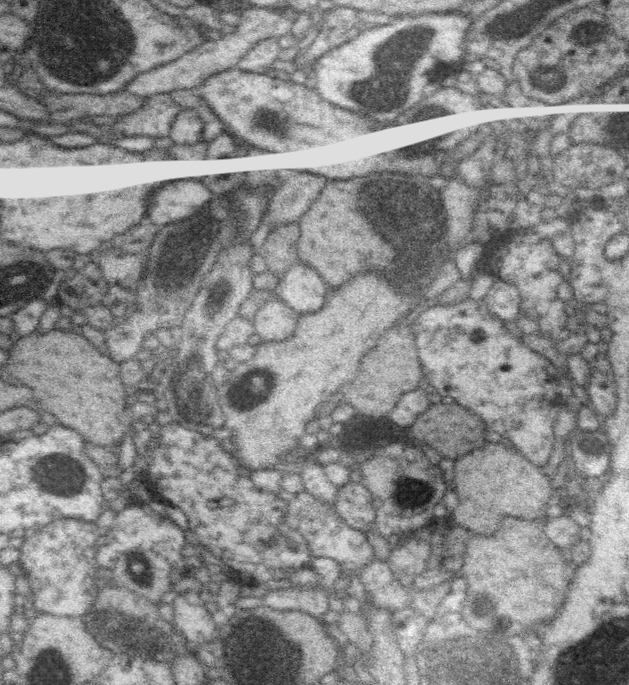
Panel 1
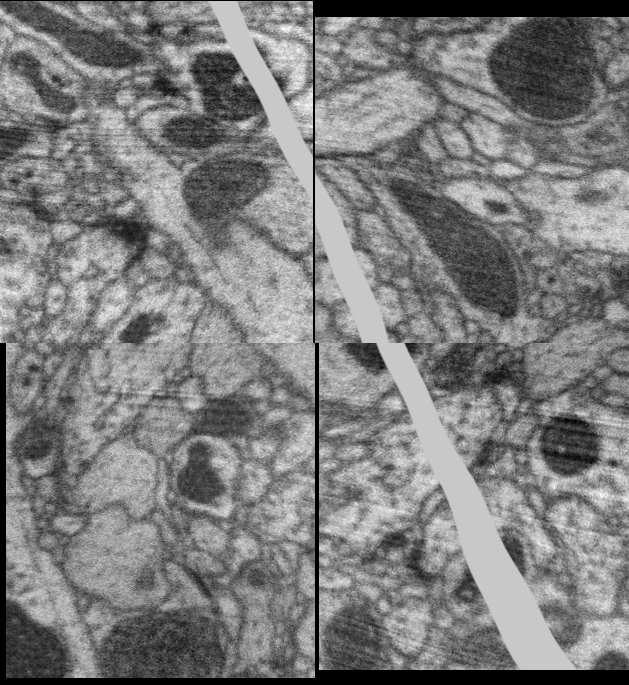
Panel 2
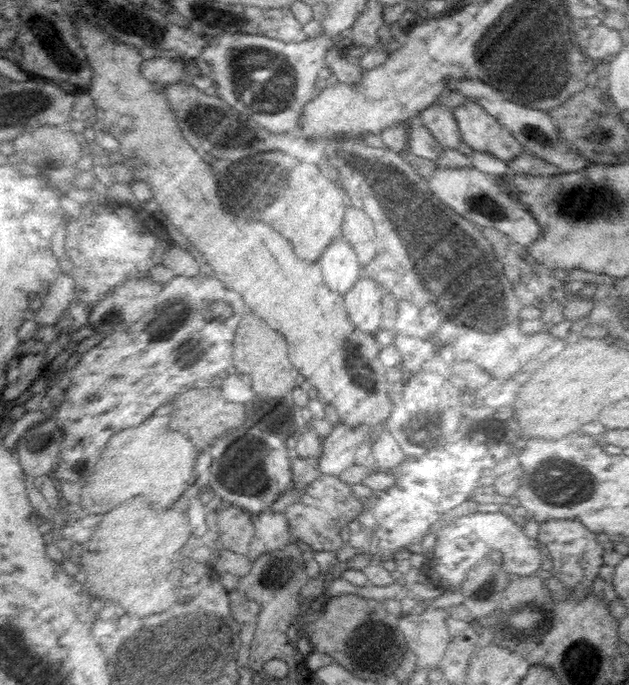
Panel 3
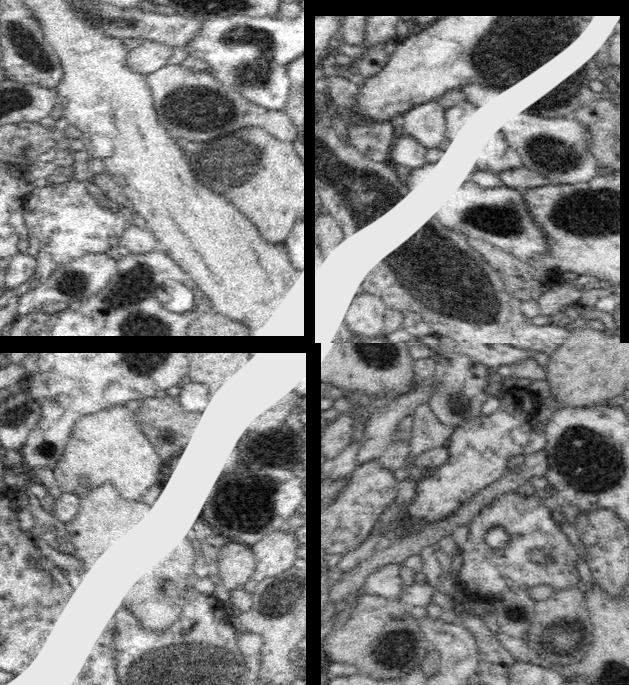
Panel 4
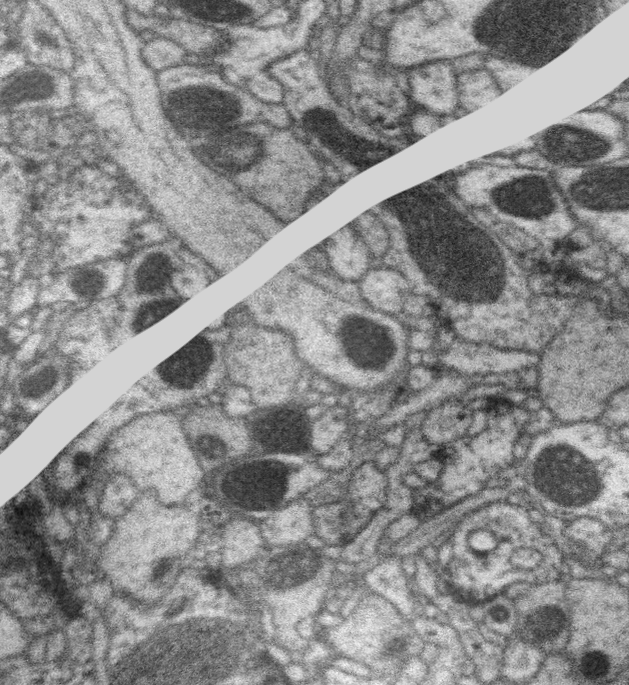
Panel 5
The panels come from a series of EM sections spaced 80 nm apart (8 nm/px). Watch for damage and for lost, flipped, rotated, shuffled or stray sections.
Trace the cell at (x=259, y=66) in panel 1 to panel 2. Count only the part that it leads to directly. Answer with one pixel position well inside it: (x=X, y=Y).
(x=361, y=49)

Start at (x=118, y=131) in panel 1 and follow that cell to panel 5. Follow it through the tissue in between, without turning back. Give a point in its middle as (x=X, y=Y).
(x=479, y=93)

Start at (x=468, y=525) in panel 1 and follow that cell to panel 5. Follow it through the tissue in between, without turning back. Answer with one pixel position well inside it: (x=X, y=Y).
(x=156, y=452)

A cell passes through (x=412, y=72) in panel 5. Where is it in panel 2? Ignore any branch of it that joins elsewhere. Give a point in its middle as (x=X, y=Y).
(x=453, y=136)

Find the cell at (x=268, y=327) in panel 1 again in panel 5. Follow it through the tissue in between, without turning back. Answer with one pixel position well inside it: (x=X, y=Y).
(x=387, y=288)

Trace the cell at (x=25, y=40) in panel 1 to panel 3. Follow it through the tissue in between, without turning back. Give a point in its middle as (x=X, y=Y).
(x=604, y=42)

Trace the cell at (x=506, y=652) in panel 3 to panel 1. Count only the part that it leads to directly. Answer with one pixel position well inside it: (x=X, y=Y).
(x=136, y=684)

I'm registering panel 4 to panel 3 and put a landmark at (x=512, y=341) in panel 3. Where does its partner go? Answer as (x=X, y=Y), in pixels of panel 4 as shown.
(x=511, y=336)

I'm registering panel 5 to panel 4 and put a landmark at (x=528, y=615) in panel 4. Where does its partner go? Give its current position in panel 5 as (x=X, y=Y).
(x=510, y=608)

